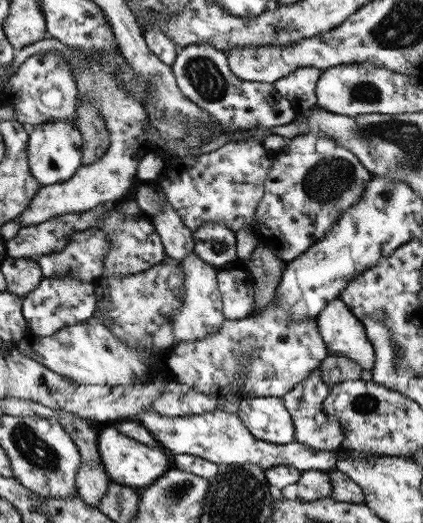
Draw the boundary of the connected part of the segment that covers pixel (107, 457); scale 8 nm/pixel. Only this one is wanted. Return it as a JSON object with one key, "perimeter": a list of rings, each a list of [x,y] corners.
{"perimeter":[[[108,426],[98,432],[98,451],[104,471],[117,484],[138,491],[151,486],[165,471],[169,470],[164,448],[158,445],[141,444],[132,437],[125,436],[116,426]]]}

